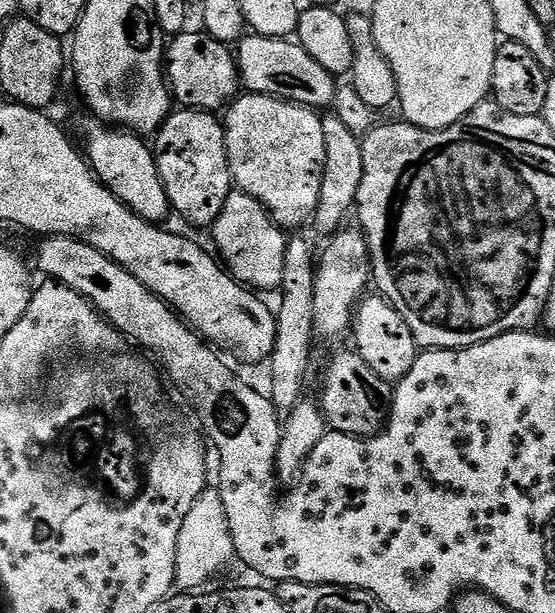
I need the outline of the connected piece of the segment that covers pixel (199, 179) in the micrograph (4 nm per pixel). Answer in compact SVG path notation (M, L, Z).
M177 109L165 120L165 124L157 131L152 140L153 156L157 159L159 177L163 181L163 189L167 189L170 208L177 211L193 227L212 228L213 222L223 213L223 205L227 205L227 197L233 194L235 184L233 174L227 161L225 148L225 128L216 114L196 109Z

